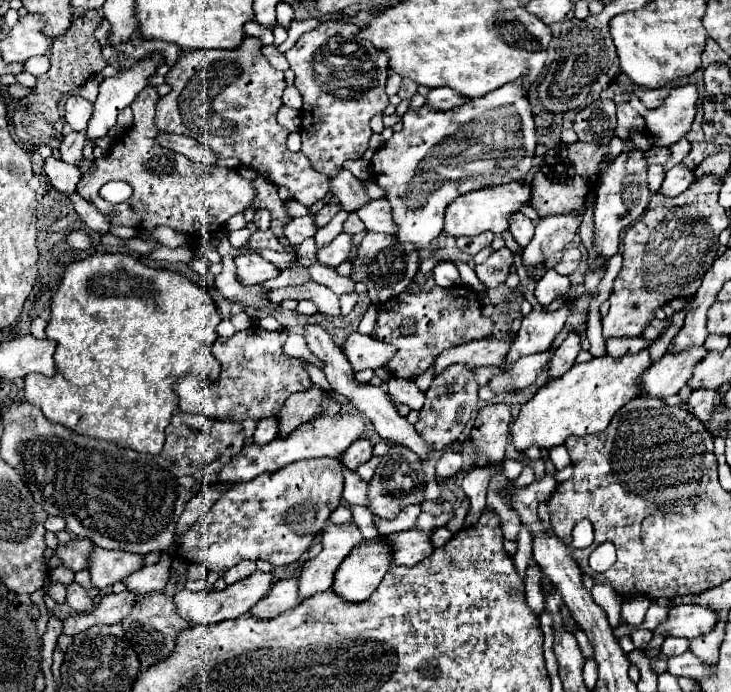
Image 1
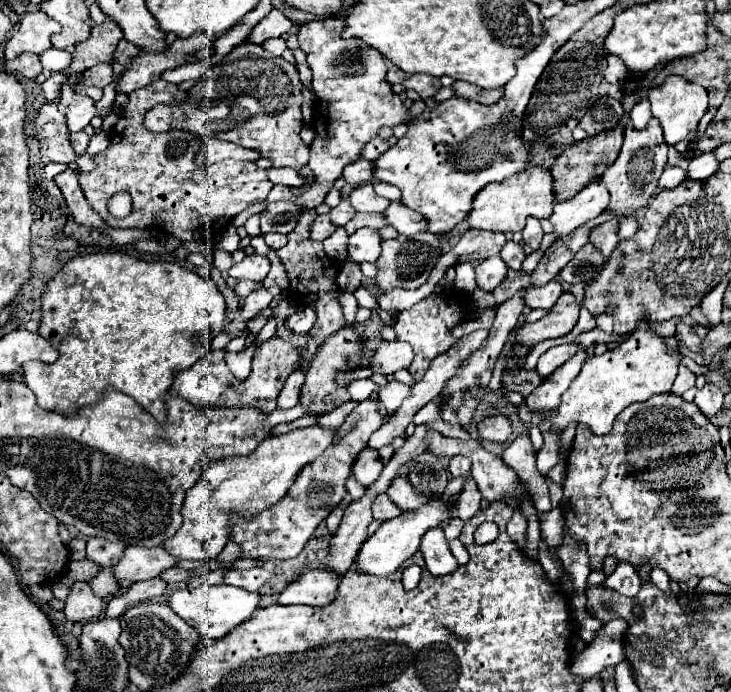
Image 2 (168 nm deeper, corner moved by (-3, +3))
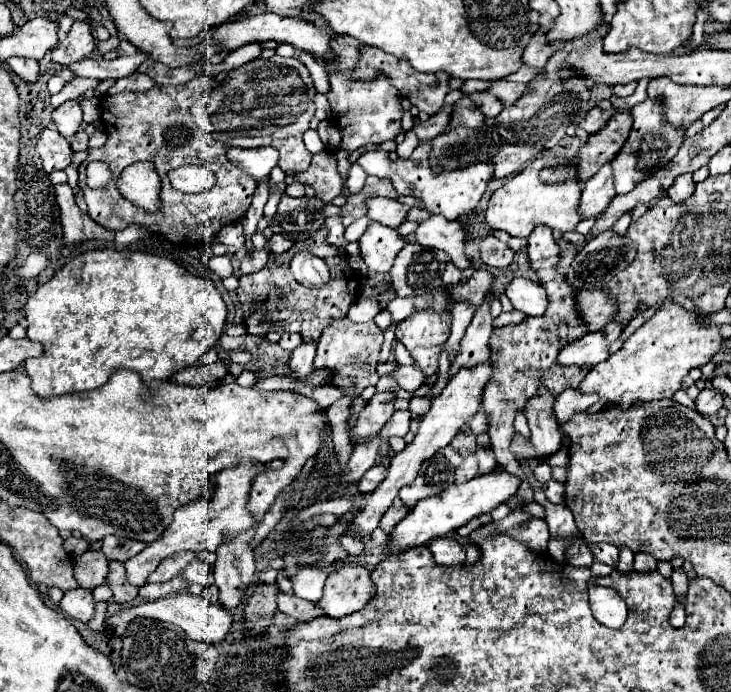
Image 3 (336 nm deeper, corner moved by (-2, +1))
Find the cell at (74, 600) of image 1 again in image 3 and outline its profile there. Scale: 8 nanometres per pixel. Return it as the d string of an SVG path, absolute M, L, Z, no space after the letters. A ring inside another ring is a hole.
M72 589L72 591L66 591L64 597L60 599L58 607L70 615L72 619L76 621L82 621L82 623L88 623L92 617L94 617L94 599L92 599L92 591L88 589Z

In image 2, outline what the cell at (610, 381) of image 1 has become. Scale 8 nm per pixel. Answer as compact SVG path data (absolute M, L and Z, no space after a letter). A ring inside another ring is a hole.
M641 321L627 341L603 355L593 355L583 363L581 373L573 379L561 397L561 405L553 413L539 413L543 423L551 423L553 433L563 431L571 423L587 425L595 435L607 435L615 417L631 403L647 401L655 393L669 393L679 367L679 357L669 355L661 337L657 337L647 321Z

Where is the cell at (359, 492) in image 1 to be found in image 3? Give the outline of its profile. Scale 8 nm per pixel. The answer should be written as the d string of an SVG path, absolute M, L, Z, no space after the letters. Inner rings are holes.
M396 497L394 503L392 503L392 507L382 515L382 519L380 519L380 529L384 529L384 531L390 535L392 529L408 515L408 511L410 511L410 509Z

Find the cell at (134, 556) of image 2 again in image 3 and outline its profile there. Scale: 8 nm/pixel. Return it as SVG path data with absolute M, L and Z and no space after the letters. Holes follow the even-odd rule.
M178 553L178 555L172 555L172 557L166 557L158 567L156 571L148 577L148 583L160 583L160 581L170 581L178 575L182 575L184 567L196 559L194 553Z

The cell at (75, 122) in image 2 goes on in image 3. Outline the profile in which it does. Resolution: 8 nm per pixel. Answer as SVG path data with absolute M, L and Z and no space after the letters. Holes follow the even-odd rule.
M64 101L52 111L52 121L64 137L72 137L82 125L82 107L78 101Z

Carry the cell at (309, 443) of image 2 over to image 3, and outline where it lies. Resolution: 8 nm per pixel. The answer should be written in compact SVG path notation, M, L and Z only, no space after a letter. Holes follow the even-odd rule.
M272 461L270 465L244 463L240 467L220 471L216 475L216 497L210 503L194 501L190 505L176 509L174 521L170 523L170 527L152 545L146 545L136 557L130 557L128 561L124 561L126 579L132 585L142 587L146 583L148 575L160 565L162 559L166 559L174 553L180 553L180 551L192 551L192 553L216 551L222 541L234 539L236 533L250 529L252 521L254 521L250 511L248 511L248 491L252 487L252 477L266 471L266 469L278 469L278 467L280 467L280 461Z

